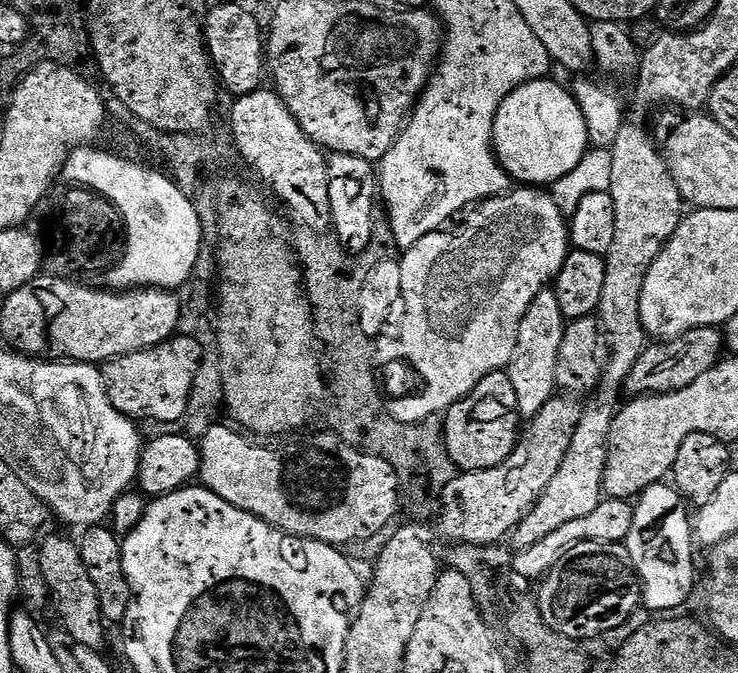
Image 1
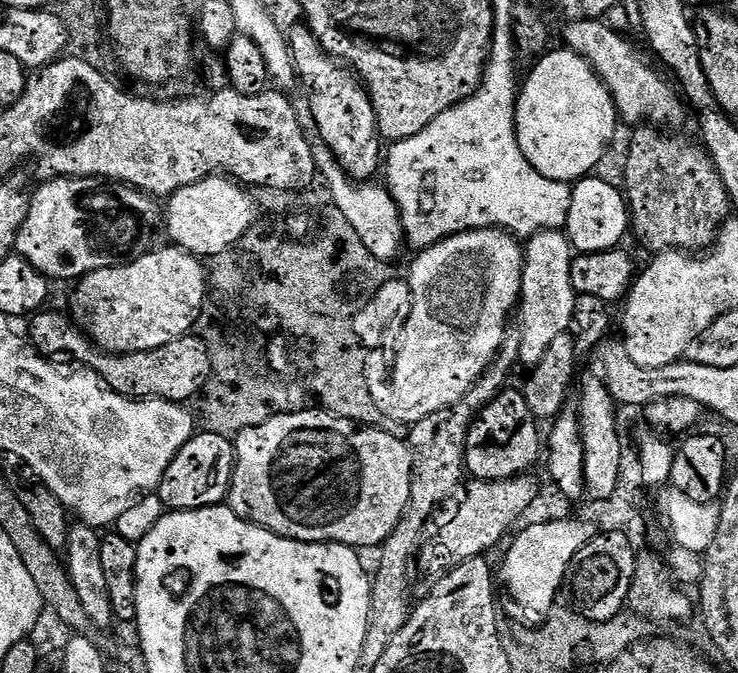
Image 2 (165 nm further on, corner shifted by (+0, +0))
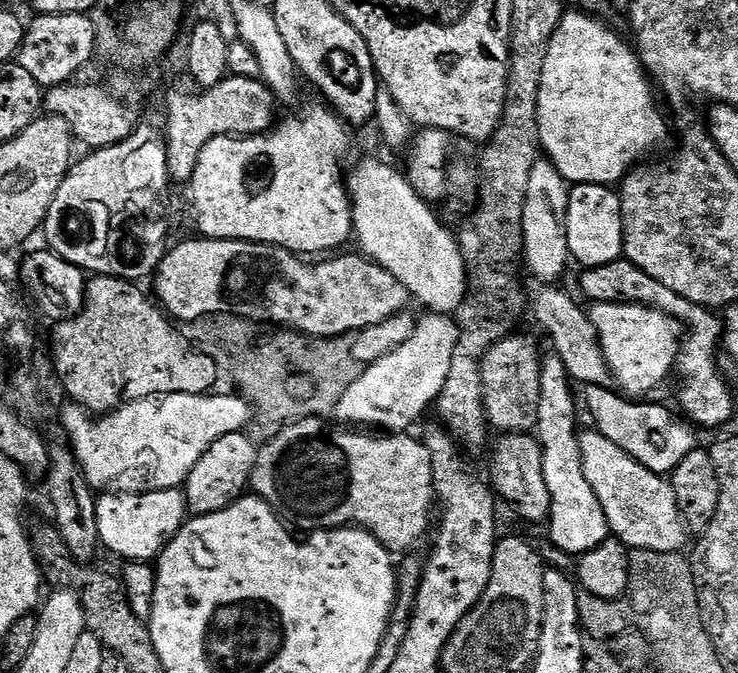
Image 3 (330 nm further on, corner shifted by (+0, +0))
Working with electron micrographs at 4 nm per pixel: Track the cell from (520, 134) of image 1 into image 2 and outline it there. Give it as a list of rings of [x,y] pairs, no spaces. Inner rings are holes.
[[[560,46],[557,52],[548,50],[539,57],[528,77],[523,77],[522,87],[516,97],[516,137],[522,154],[542,174],[551,180],[577,182],[589,174],[595,173],[600,159],[608,152],[612,139],[616,136],[618,117],[612,95],[607,86],[600,81],[600,76],[576,52],[567,46]]]

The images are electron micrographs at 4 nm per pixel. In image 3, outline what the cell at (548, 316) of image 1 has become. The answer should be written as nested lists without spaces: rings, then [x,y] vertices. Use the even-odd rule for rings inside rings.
[[[547,158],[537,160],[534,170],[530,170],[530,186],[526,186],[526,202],[524,203],[524,255],[523,263],[537,276],[540,282],[556,282],[564,272],[564,267],[570,263],[567,246],[567,226],[565,220],[568,216],[569,181],[565,180],[552,161]]]

